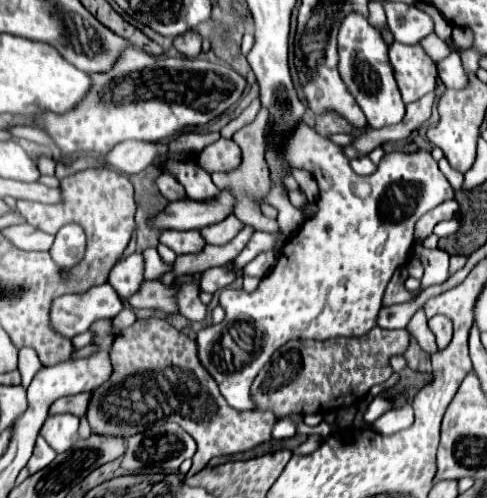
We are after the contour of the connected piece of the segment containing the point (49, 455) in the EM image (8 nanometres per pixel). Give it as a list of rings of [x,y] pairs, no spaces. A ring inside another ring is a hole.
[[[38,436],[34,454],[32,454],[30,462],[28,462],[28,470],[30,470],[30,474],[34,474],[34,472],[46,468],[54,458],[56,458],[56,452],[48,446],[48,442],[46,442],[42,436]]]

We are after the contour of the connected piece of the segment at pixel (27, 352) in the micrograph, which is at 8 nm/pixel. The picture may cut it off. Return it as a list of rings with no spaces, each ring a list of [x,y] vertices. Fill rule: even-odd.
[[[20,348],[20,358],[18,358],[18,368],[22,372],[22,386],[28,386],[30,380],[34,378],[36,370],[36,350],[34,348]]]

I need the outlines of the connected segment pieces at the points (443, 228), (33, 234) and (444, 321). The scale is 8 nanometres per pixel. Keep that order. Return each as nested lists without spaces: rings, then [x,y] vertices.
[[[456,216],[452,220],[444,220],[444,222],[436,224],[434,226],[434,234],[438,234],[438,236],[450,236],[450,234],[458,232],[458,228],[460,228],[460,218]]]
[[[14,224],[8,228],[2,228],[2,234],[22,250],[50,250],[54,242],[54,236],[40,232],[30,224]]]
[[[434,316],[434,318],[428,320],[428,326],[436,336],[438,348],[444,348],[446,344],[450,343],[450,340],[452,340],[452,322],[448,322],[448,318]]]

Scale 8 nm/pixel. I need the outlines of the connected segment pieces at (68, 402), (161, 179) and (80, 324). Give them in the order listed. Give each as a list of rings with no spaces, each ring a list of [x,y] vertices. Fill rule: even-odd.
[[[82,392],[82,394],[74,394],[74,396],[60,398],[60,400],[56,400],[56,402],[52,404],[50,414],[70,412],[70,414],[76,414],[76,416],[84,416],[86,410],[88,410],[90,398],[92,398],[92,392]]]
[[[162,170],[162,174],[154,180],[154,184],[156,184],[158,192],[166,200],[184,200],[184,198],[188,198],[184,186],[180,186],[180,182],[170,172],[166,172],[166,170]]]
[[[92,286],[82,294],[64,294],[54,298],[50,310],[50,326],[64,338],[74,338],[86,332],[92,322],[102,318],[114,318],[124,308],[120,296],[112,286]]]

